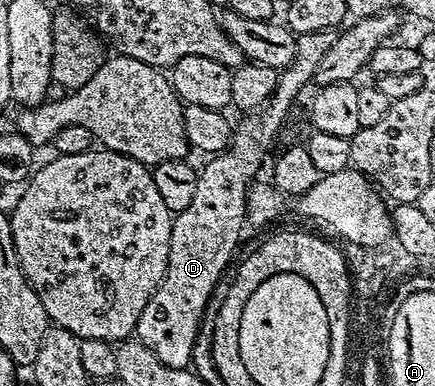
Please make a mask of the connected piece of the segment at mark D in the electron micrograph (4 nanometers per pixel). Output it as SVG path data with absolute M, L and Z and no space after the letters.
M338 30L297 35L295 61L279 73L274 97L261 112L241 119L243 122L239 126L237 124L226 151L211 157L207 161L210 163L200 170L192 204L188 204L184 212L173 215L166 275L158 285L158 291L148 300L136 331L142 345L148 347L163 365L170 366L173 370L184 370L191 365L189 362L194 354L194 341L198 338L198 325L203 325L207 303L216 290L214 285L225 272L226 265L238 246L242 226L247 225L247 191L258 178L258 169L261 168L294 97L306 85L315 81L316 68L328 48L336 44L338 35Z

